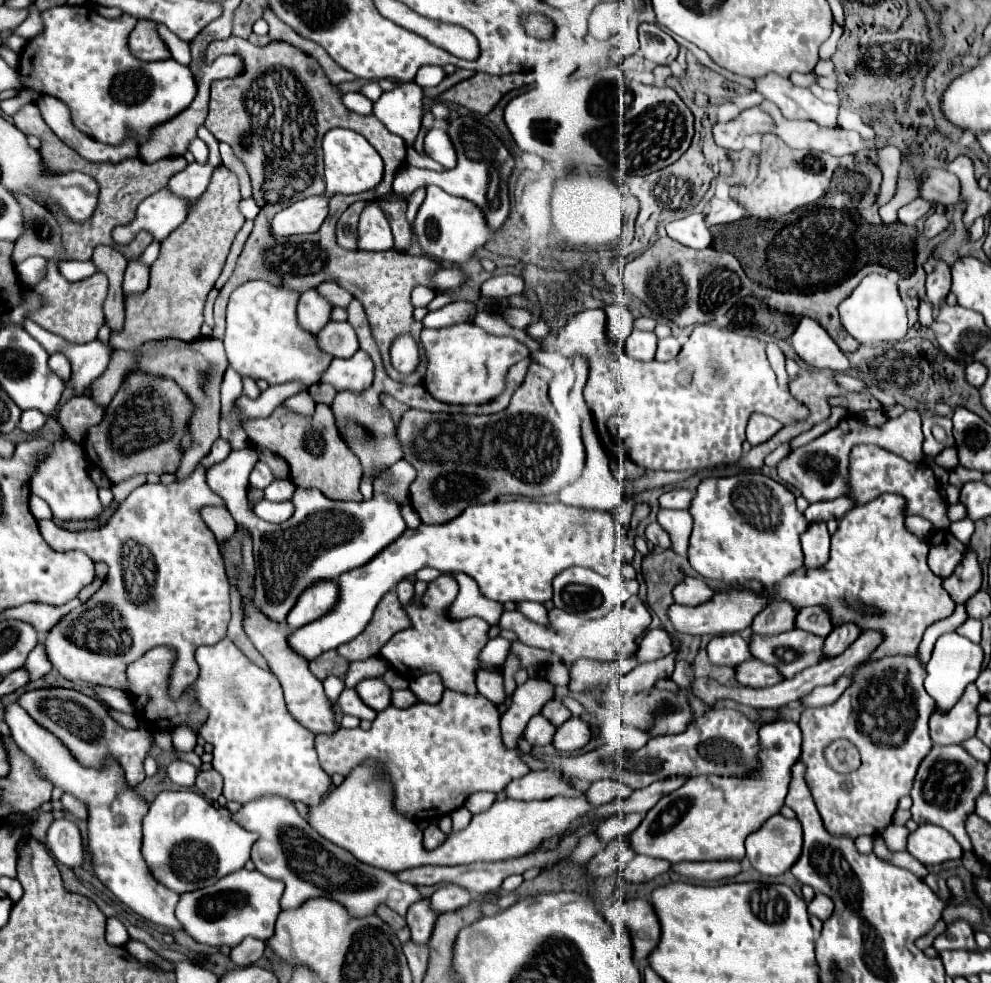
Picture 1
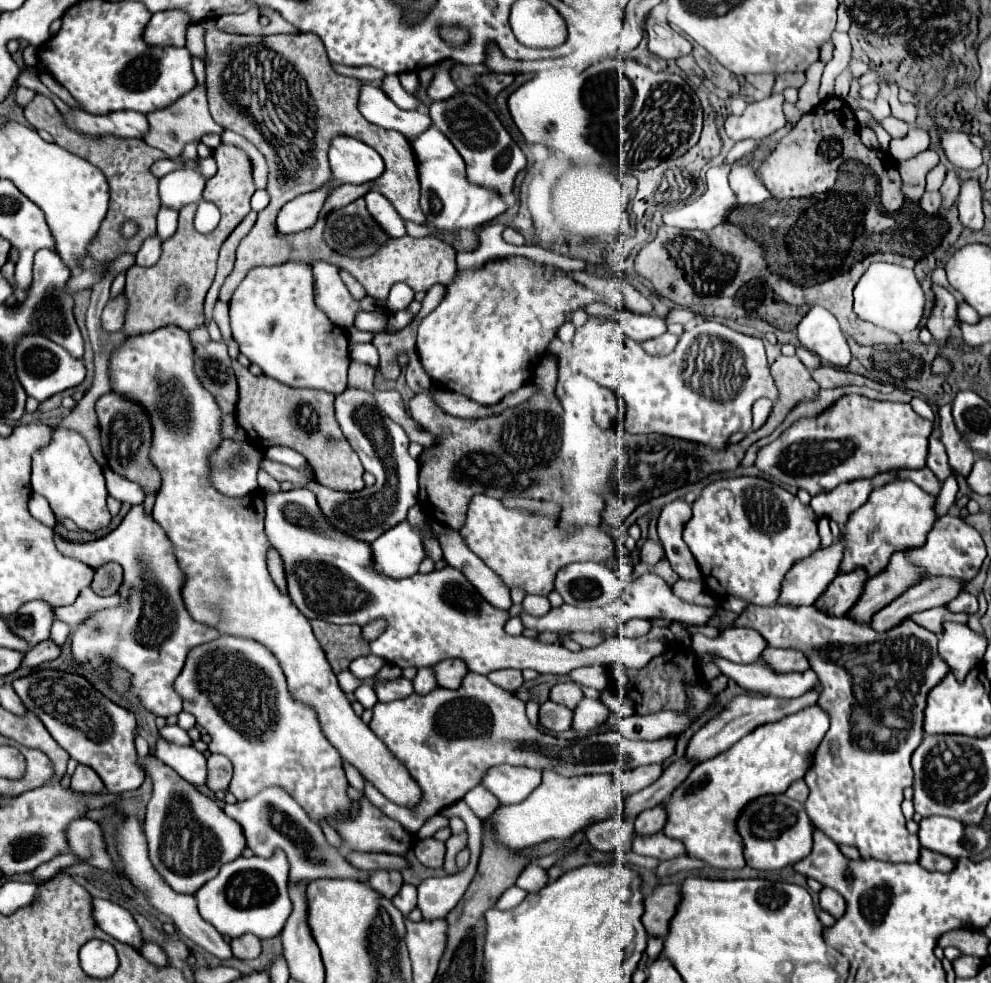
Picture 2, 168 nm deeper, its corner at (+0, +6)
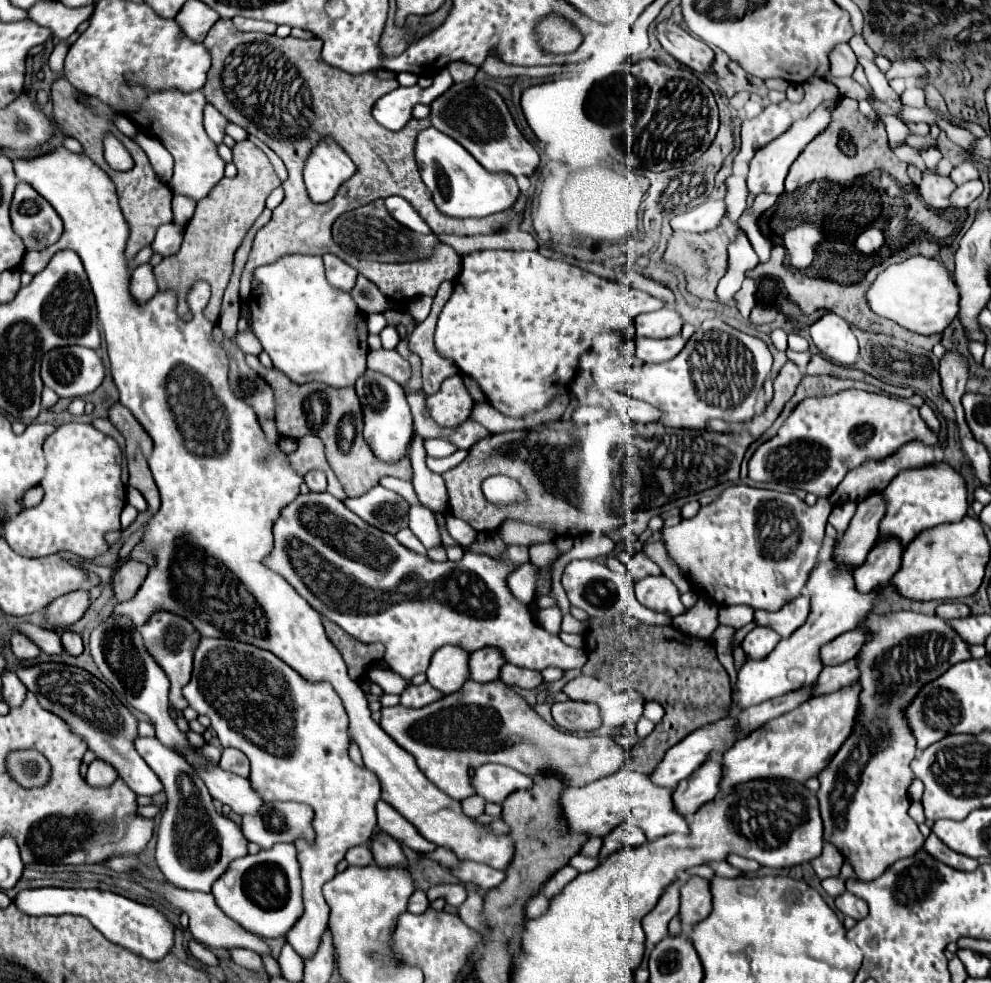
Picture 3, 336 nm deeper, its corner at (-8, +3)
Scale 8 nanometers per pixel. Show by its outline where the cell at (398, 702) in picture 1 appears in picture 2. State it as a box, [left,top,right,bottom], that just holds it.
[412,666,438,694]

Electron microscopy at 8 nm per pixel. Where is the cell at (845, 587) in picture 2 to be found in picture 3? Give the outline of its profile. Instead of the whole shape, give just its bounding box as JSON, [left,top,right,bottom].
[854,539,902,593]

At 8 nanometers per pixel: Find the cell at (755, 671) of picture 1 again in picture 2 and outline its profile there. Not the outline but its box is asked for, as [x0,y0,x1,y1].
[762,648,810,672]

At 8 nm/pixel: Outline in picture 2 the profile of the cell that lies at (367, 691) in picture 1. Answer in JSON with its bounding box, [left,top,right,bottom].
[374,678,414,702]

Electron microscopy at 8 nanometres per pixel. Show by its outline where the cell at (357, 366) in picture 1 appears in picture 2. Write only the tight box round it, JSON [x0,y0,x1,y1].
[350,344,378,366]

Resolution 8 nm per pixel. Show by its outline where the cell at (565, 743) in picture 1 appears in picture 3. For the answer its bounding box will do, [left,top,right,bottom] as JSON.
[596,689,644,727]

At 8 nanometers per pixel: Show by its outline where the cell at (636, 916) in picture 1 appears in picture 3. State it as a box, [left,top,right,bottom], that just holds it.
[680,877,712,927]

